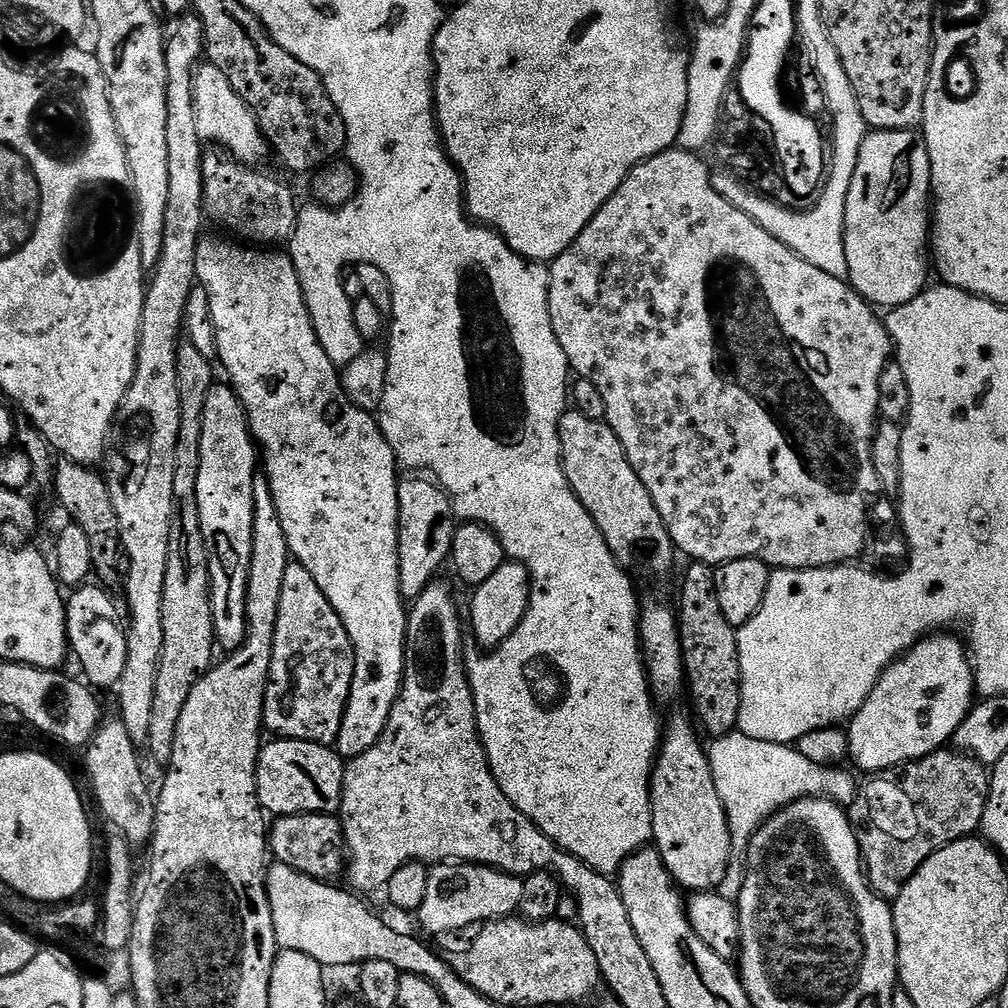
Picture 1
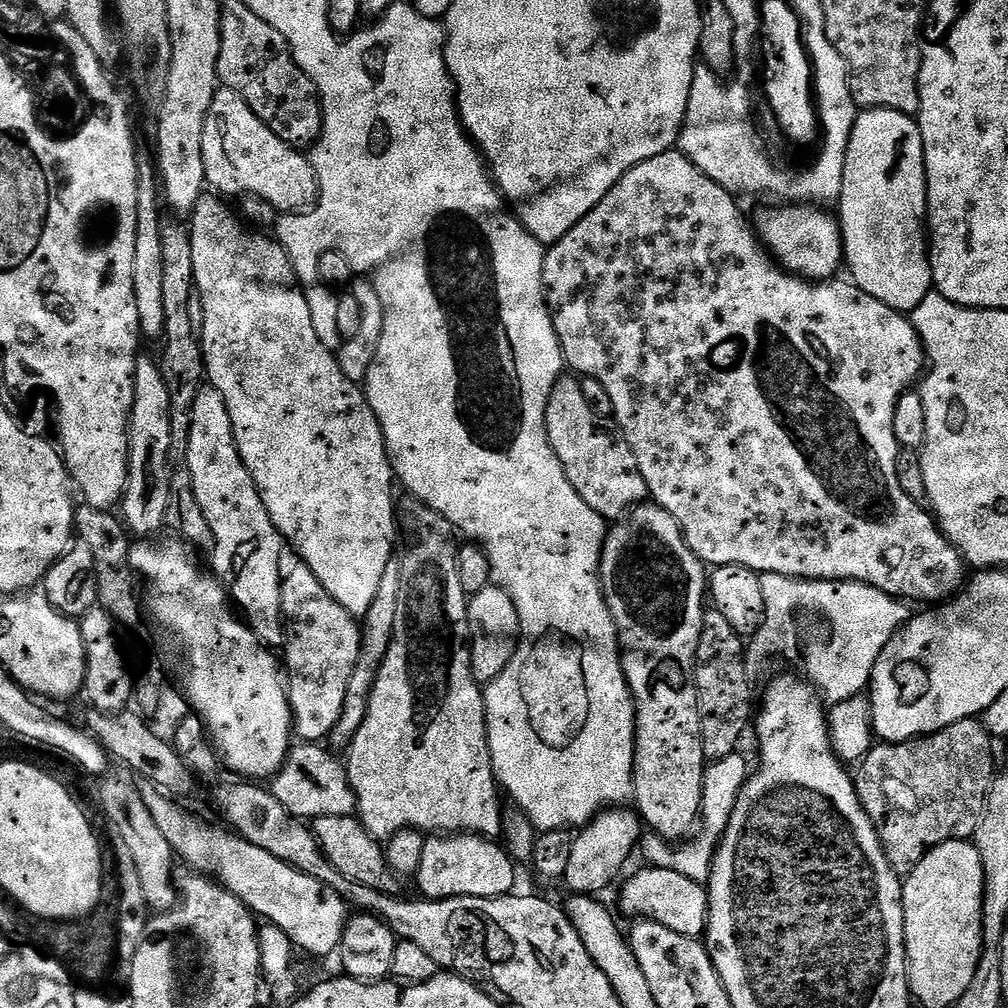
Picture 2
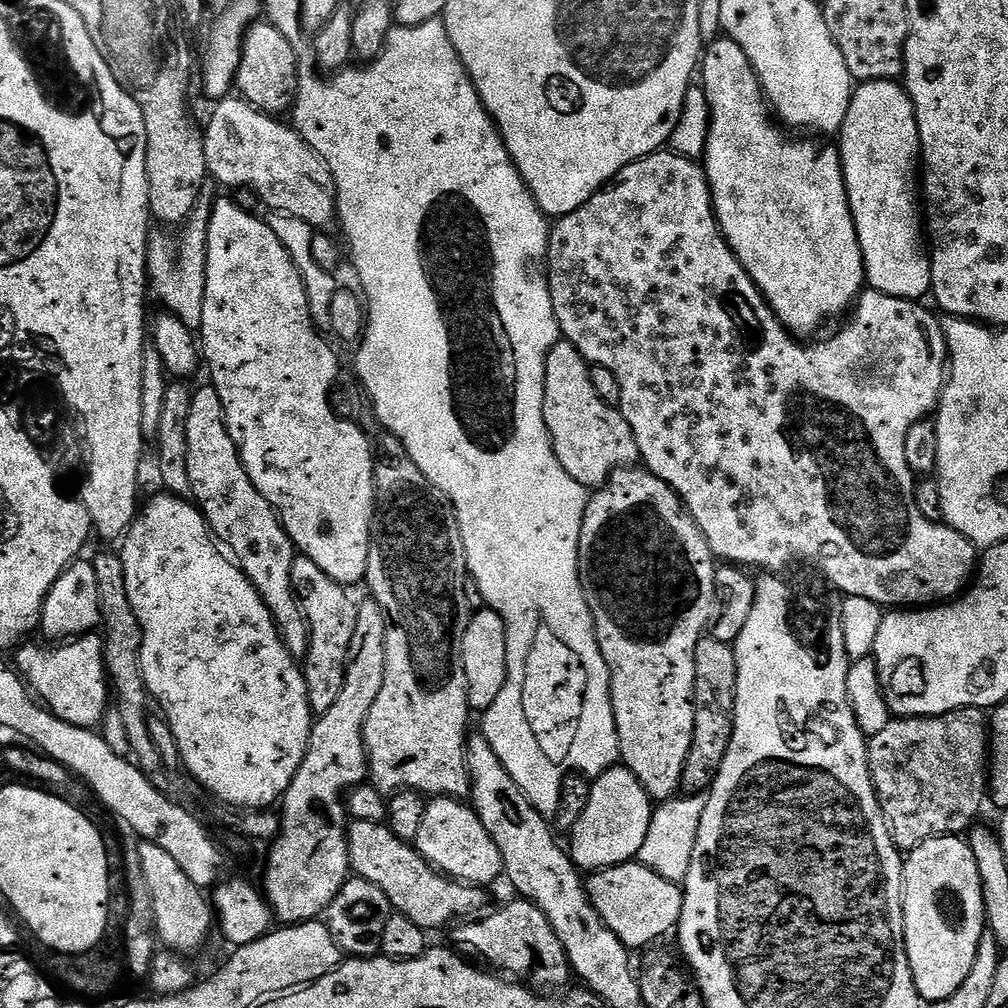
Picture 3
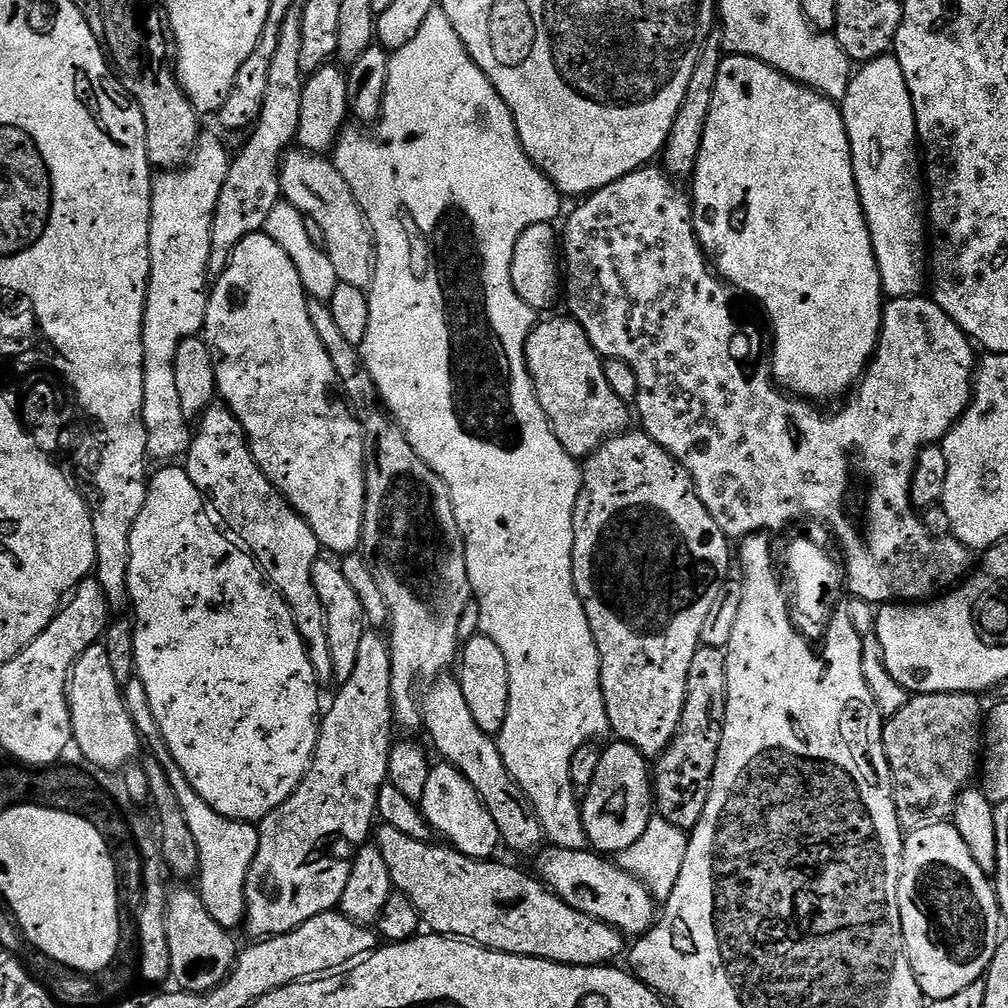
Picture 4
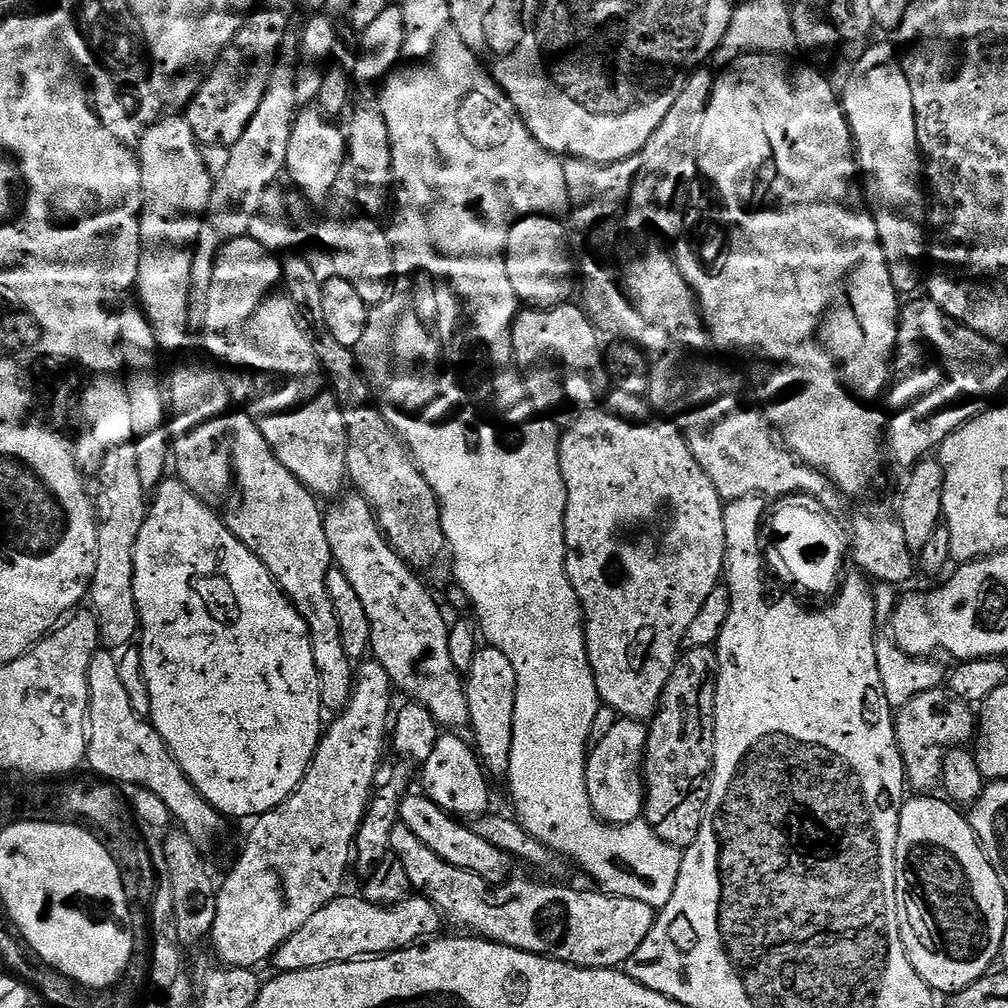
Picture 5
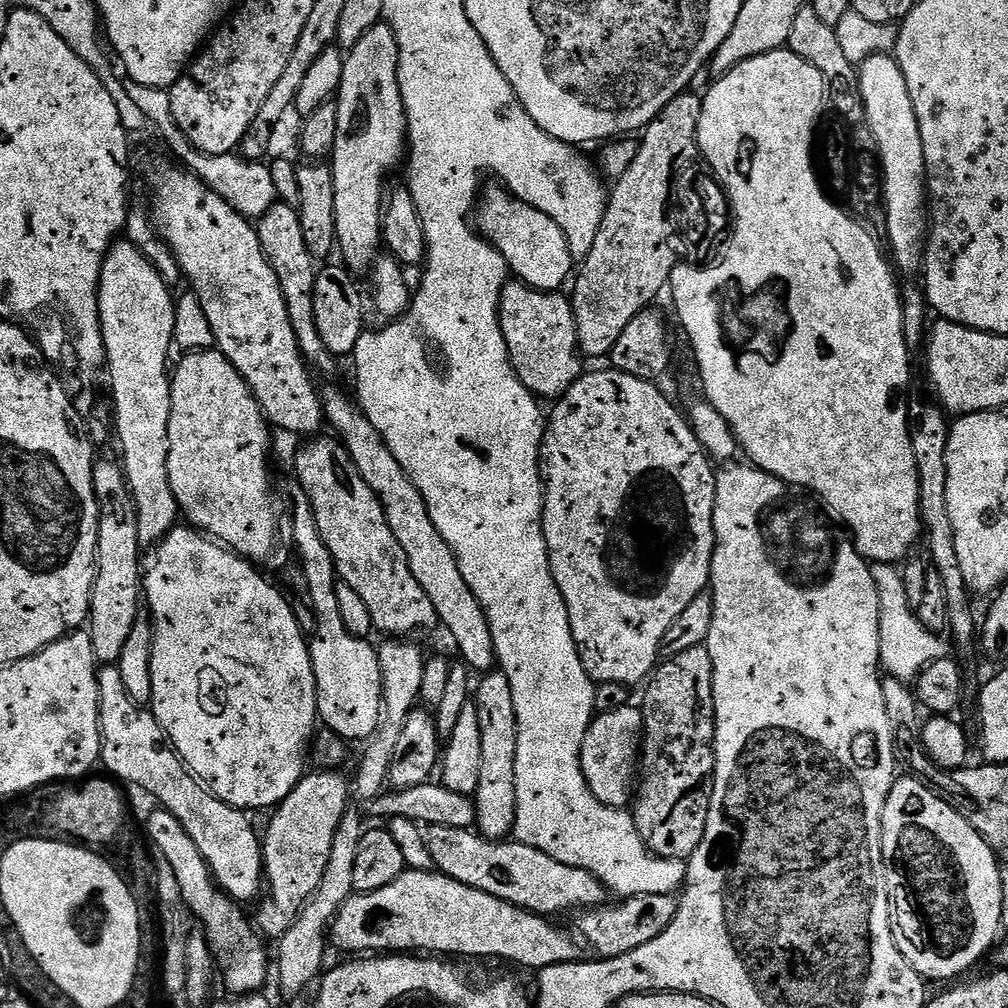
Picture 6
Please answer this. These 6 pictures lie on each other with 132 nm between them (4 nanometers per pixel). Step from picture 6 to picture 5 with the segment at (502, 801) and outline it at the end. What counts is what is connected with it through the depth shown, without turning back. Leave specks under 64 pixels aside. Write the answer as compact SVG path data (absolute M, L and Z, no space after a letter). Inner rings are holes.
M483 647L475 649L474 662L470 662L470 670L466 673L464 693L468 703L468 728L481 764L493 777L504 778L510 766L510 746L514 746L514 702L518 694L518 678L514 666L510 666L510 658L506 658L502 650Z

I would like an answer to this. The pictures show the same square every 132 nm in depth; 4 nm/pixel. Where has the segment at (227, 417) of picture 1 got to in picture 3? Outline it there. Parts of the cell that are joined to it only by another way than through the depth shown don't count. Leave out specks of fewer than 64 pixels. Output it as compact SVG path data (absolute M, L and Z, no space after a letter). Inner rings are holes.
M197 387L193 391L186 434L186 466L190 466L191 499L208 520L217 541L231 553L235 563L240 565L248 581L266 602L289 654L297 662L303 661L308 655L308 620L300 608L300 599L292 589L292 567L298 553L270 502L266 502L266 498L258 494L254 482L250 482L228 433L222 398L218 398L215 388Z

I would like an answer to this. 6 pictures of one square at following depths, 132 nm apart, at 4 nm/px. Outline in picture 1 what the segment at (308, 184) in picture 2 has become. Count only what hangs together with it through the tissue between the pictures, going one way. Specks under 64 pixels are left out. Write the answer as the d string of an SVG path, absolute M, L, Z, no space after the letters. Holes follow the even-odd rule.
M207 62L201 63L196 69L194 119L198 122L198 134L201 140L212 146L219 146L233 160L238 160L241 164L260 166L263 165L260 163L270 156L270 145L250 106L236 93L234 86L230 86L226 74L222 74L218 66Z

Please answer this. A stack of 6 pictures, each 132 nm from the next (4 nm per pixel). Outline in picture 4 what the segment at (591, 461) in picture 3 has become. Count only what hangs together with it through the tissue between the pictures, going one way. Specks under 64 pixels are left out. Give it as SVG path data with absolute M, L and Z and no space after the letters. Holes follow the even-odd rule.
M561 314L553 320L541 319L532 329L526 342L524 357L528 363L528 373L532 384L536 387L536 397L558 438L562 442L562 450L577 458L587 458L600 448L610 437L629 431L629 405L614 390L610 390L610 382L606 382L604 360L594 350L590 338L586 338L586 330L578 326L578 322Z

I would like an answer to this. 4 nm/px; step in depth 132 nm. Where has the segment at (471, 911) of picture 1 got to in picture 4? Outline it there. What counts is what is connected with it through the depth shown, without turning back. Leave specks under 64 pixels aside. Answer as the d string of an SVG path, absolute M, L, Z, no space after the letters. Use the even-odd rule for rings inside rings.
M447 762L432 764L430 778L426 778L426 794L418 801L418 807L424 813L428 827L433 833L445 836L456 851L475 860L491 860L497 854L496 847L501 847L502 841L498 826L494 826L494 818L490 818L490 810L482 802L478 790L470 786L470 782Z

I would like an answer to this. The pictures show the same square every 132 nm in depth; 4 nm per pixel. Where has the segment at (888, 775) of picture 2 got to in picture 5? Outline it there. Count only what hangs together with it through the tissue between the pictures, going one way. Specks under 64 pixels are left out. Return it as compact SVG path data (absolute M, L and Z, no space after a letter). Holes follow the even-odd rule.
M943 687L930 690L926 694L918 694L918 698L906 702L906 706L895 713L894 723L898 750L902 754L904 763L904 778L907 787L916 794L927 793L935 784L937 787L944 775L944 759L948 752L953 748L965 747L978 732L978 716L973 705L965 704L963 700L952 695L951 691L945 690Z

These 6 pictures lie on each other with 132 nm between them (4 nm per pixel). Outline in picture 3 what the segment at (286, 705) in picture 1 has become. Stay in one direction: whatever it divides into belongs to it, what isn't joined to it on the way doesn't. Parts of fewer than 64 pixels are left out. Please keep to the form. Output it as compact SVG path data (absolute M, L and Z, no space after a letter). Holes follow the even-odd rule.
M297 555L292 567L292 589L296 592L296 597L300 599L300 608L308 620L308 655L302 661L304 681L308 687L308 701L313 713L323 714L326 710L330 710L330 706L334 706L338 694L342 694L344 675L352 655L350 642L354 642L354 626L356 625L358 604L357 601L352 601L352 596L348 593L351 591L345 585L339 584L334 578L330 578L330 574L326 574L326 570L321 570L316 563L310 562L310 558L302 555Z

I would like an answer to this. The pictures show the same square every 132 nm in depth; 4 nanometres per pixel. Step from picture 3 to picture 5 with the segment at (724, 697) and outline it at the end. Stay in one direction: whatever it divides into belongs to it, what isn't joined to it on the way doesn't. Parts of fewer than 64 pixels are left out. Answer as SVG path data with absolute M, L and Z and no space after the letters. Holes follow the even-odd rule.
M715 647L687 649L677 660L660 695L660 707L648 724L643 819L662 842L681 850L687 850L698 838L710 798L716 737L717 671Z

